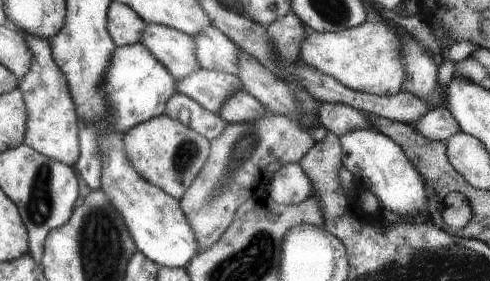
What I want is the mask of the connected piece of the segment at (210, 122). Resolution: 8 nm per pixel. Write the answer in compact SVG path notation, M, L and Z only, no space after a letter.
M175 93L170 100L167 100L164 114L181 121L183 125L189 126L209 140L222 134L227 124L217 113L207 111L197 101L182 93Z

